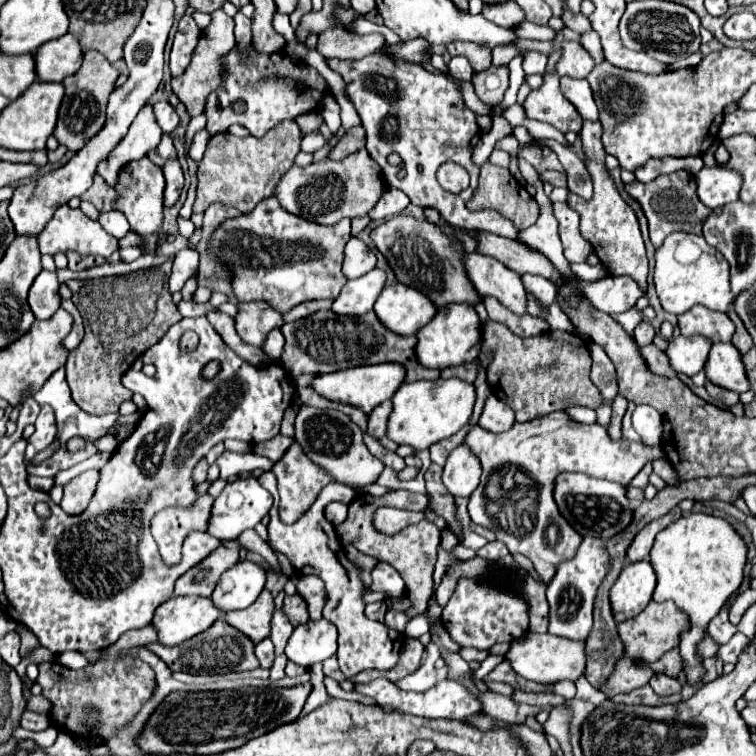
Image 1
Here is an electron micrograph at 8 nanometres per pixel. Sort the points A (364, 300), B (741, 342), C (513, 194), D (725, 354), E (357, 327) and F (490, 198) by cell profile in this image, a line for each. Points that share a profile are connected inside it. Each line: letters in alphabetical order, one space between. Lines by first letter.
A
B
C F
D
E

